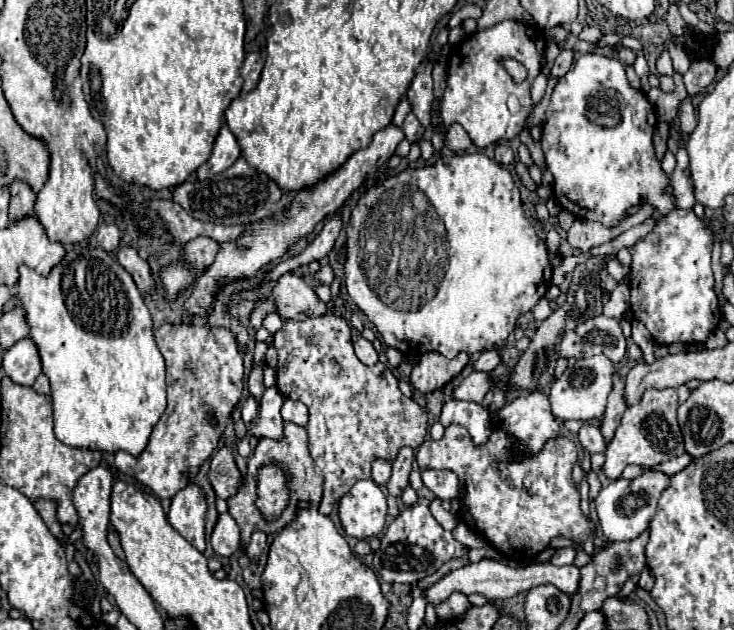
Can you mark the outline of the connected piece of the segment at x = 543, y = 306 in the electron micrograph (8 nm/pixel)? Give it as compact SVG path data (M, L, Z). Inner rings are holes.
M542 298L542 300L532 308L532 314L534 314L534 318L536 318L536 320L546 320L546 318L552 314L552 308L550 308L548 300L546 300L546 298Z

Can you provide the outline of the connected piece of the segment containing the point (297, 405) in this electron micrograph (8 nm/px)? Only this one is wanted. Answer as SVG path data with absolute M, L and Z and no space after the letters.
M286 400L284 406L282 406L282 418L286 422L294 422L298 426L306 426L306 422L308 422L308 408L302 402Z

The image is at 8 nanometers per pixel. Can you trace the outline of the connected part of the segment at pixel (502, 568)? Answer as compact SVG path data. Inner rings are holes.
M480 560L476 564L466 564L454 572L450 572L448 576L444 576L438 584L434 584L426 590L426 598L428 598L428 602L438 604L438 602L446 600L446 596L450 596L450 592L460 590L464 594L478 592L490 600L504 600L504 598L516 596L518 592L528 592L530 588L540 586L540 584L554 584L556 588L560 588L562 592L572 596L578 590L578 566L554 566L550 562L546 562L546 564L536 562L536 564L530 564L526 568L510 568L502 562Z

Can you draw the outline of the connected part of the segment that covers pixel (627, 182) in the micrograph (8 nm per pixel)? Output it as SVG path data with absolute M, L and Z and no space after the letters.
M602 54L580 56L552 92L540 138L546 168L554 176L554 194L560 206L576 218L600 222L606 228L620 226L628 218L628 210L640 204L654 208L652 220L656 222L676 210L674 192L666 190L672 186L672 178L662 170L652 146L656 122L658 118L652 104L640 90L628 84L624 66L616 58L606 58Z

